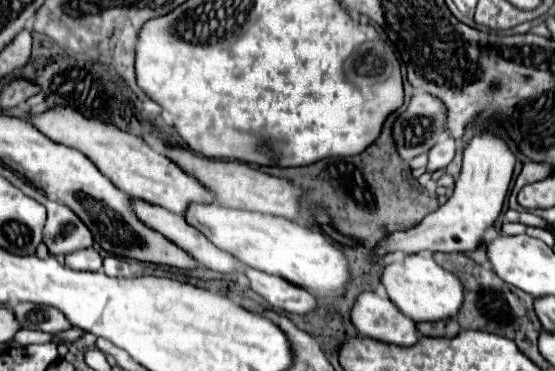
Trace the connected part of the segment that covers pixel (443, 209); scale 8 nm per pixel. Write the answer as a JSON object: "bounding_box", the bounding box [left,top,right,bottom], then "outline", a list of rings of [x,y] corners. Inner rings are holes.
{"bounding_box":[374,134,514,262],"outline":[[[492,134],[474,136],[464,150],[464,162],[462,172],[456,180],[456,188],[446,200],[444,206],[440,206],[436,212],[428,214],[416,228],[394,232],[388,238],[382,240],[382,244],[374,250],[376,258],[382,258],[388,262],[394,262],[398,254],[416,254],[416,252],[472,252],[480,248],[480,242],[484,242],[486,230],[494,228],[504,198],[510,186],[512,170],[514,170],[514,154],[506,146],[504,140]]]}

